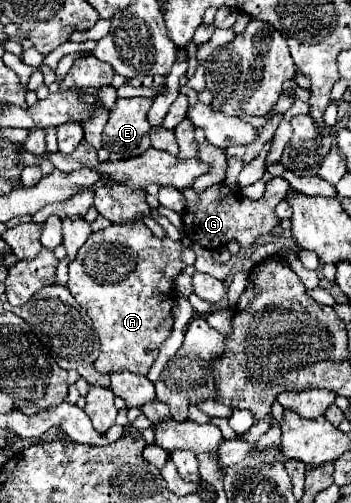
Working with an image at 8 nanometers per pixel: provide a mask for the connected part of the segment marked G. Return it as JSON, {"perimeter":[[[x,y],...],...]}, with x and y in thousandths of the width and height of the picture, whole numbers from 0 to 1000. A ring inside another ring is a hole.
{"perimeter":[[[778,354],[761,366],[761,378],[741,398],[715,398],[689,386],[664,386],[664,378],[647,374],[641,366],[613,366],[573,386],[556,386],[544,374],[527,374],[516,382],[533,398],[533,414],[521,421],[521,445],[533,469],[550,481],[584,489],[590,497],[607,497],[652,485],[658,477],[681,477],[692,493],[709,493],[726,477],[761,469],[795,445],[783,410],[823,382],[823,362],[812,354]]]}

